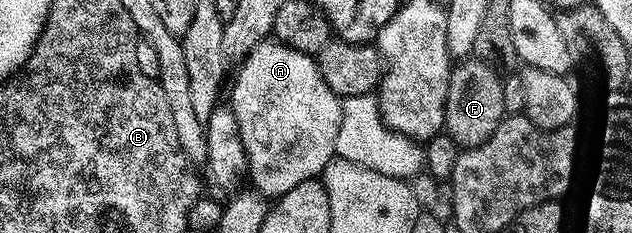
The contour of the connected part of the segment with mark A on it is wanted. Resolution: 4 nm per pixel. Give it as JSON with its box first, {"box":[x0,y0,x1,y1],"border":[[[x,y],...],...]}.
{"box":[229,43,341,201],"border":[[[258,43],[238,67],[229,106],[245,145],[249,183],[258,194],[274,201],[301,181],[322,176],[328,163],[336,158],[341,99],[325,85],[312,56],[283,43]]]}

